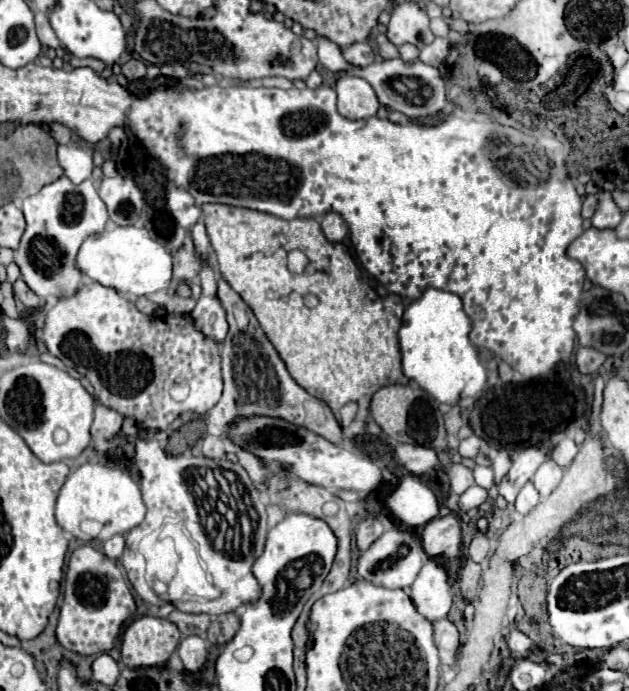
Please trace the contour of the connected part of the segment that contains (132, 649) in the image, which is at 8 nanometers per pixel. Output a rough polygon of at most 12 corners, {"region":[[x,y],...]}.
{"region":[[144,615],[126,627],[126,667],[164,667],[180,631]]}

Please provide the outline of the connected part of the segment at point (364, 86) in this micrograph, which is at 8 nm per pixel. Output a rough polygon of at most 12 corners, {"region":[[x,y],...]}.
{"region":[[362,77],[336,83],[338,111],[348,119],[376,115],[380,101]]}

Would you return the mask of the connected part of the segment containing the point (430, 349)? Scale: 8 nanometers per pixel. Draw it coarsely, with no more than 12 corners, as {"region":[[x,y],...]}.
{"region":[[458,295],[404,309],[402,369],[440,403],[484,391],[488,369]]}

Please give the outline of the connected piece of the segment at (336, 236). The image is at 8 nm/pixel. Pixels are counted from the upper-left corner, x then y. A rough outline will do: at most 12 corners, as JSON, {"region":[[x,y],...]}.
{"region":[[334,211],[320,219],[328,241],[348,235],[346,221]]}

